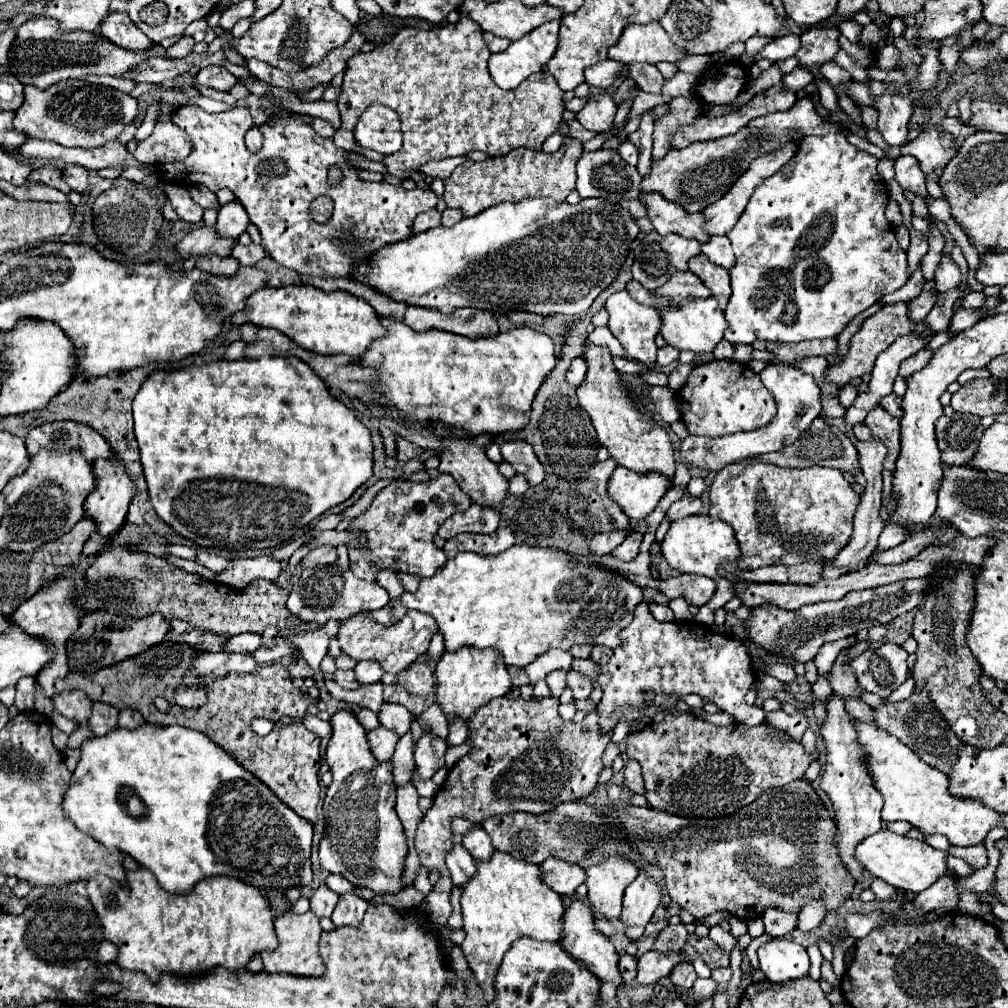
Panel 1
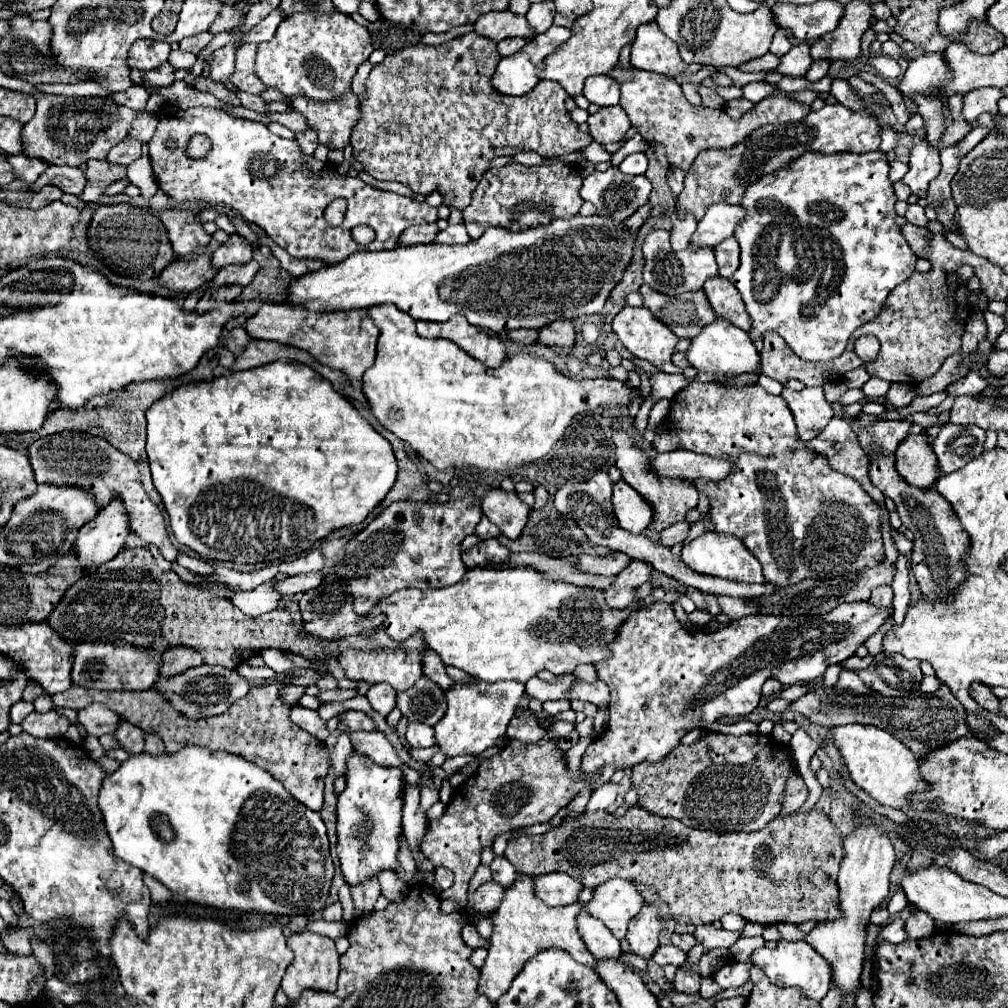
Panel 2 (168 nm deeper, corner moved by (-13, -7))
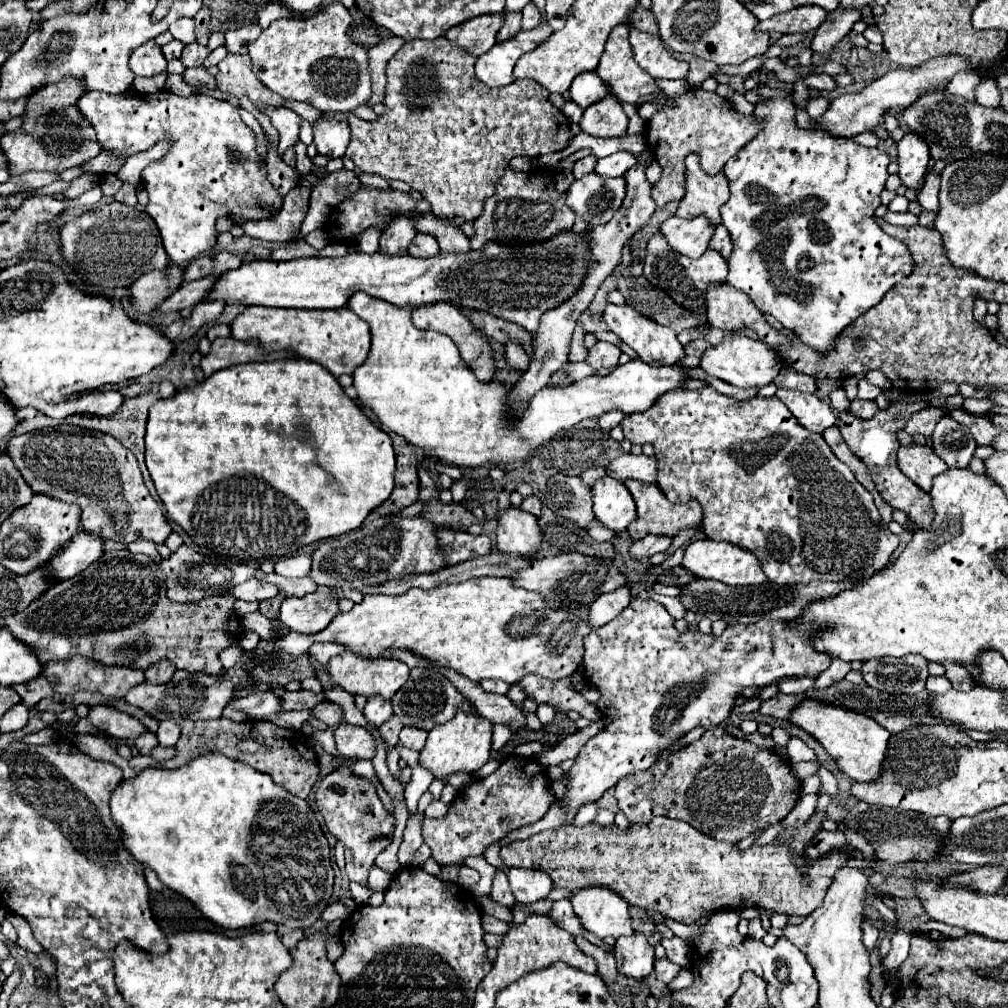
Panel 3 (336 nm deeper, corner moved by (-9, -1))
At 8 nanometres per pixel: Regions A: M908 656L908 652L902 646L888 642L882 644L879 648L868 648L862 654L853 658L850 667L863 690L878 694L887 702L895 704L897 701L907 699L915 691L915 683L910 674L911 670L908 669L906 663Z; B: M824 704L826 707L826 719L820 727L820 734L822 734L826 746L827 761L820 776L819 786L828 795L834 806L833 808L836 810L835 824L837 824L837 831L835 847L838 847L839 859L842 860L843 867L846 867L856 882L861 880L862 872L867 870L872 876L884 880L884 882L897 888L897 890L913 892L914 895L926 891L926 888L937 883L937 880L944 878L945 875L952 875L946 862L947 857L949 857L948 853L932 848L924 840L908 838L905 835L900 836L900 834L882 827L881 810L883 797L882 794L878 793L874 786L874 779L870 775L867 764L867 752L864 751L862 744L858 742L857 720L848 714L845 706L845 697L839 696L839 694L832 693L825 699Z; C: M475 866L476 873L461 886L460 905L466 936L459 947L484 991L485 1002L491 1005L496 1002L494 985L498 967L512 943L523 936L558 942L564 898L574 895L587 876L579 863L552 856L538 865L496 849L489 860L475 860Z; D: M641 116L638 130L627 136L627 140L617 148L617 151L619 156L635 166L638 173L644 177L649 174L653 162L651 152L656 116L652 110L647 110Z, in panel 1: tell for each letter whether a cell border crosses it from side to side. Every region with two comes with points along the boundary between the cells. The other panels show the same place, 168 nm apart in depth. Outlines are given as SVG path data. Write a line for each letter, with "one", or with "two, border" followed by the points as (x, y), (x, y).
A: two, border (910, 674), (898, 686), (887, 699)
B: two, border (881, 826), (878, 831), (866, 835), (853, 848), (853, 857), (864, 870)
C: two, border (540, 865), (541, 879), (563, 898)
D: two, border (627, 139), (638, 150), (638, 161), (635, 167)

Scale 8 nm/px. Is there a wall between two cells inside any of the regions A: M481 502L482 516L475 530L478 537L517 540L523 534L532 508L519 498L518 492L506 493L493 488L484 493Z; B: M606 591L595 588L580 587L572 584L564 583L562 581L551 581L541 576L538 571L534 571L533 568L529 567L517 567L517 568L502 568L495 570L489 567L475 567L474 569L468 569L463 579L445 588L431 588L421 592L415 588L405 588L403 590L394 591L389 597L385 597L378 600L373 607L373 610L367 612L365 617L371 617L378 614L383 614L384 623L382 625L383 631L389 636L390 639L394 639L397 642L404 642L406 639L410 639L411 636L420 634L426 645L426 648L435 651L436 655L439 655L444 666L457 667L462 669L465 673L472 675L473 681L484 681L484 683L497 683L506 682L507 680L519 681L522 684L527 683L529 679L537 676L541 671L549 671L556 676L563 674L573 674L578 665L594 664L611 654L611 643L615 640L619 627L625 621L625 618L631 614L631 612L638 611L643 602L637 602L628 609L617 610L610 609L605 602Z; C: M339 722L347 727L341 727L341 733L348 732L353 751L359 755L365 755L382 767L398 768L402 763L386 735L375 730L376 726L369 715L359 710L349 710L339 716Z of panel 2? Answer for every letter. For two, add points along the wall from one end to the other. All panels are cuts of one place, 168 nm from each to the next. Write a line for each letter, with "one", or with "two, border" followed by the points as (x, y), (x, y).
A: two, border (482, 516), (485, 515), (499, 529), (501, 536)
B: one
C: two, border (347, 729), (361, 730), (375, 730)

